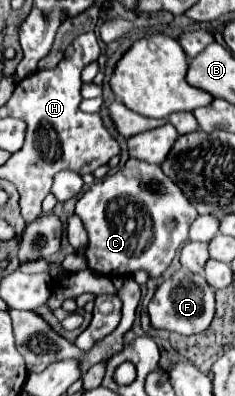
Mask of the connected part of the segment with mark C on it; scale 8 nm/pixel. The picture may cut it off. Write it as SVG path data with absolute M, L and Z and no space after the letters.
M128 159L120 171L104 177L102 181L96 181L78 199L76 213L84 221L90 237L90 245L86 249L88 267L106 277L132 275L138 269L146 269L150 277L160 277L168 269L180 245L188 243L188 227L198 217L196 209L182 195L182 191L162 173L160 165L150 165L138 159Z

